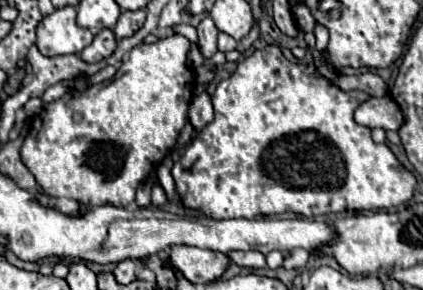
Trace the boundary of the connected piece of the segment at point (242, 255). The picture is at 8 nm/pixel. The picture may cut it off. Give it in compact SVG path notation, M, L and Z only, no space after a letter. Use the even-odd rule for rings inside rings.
M229 251L227 255L229 255L229 259L231 259L233 263L237 263L239 267L261 269L261 267L267 265L263 253L259 253L259 251Z

